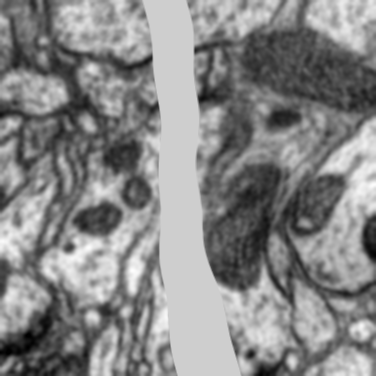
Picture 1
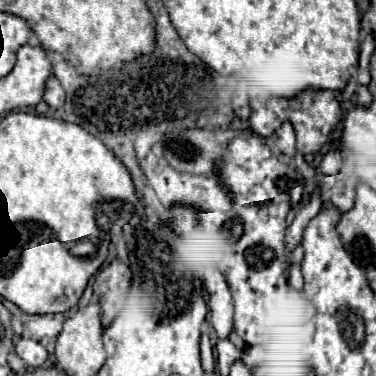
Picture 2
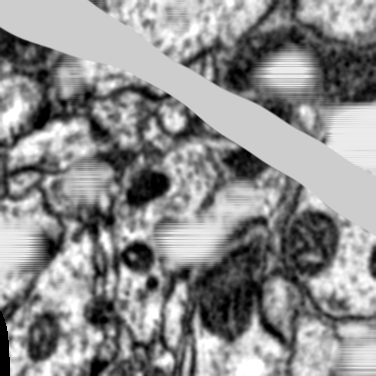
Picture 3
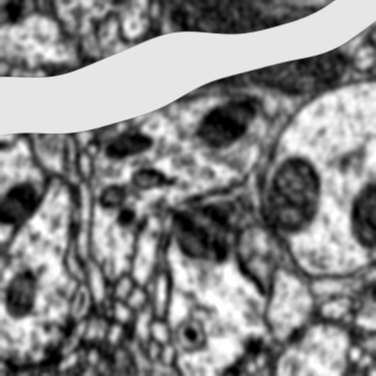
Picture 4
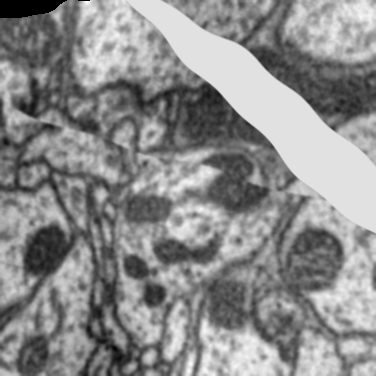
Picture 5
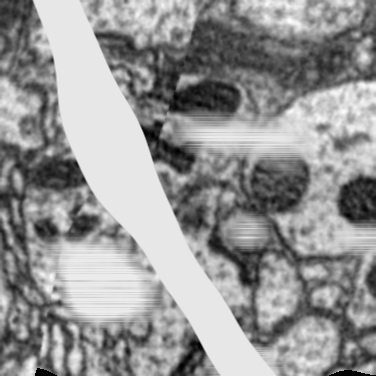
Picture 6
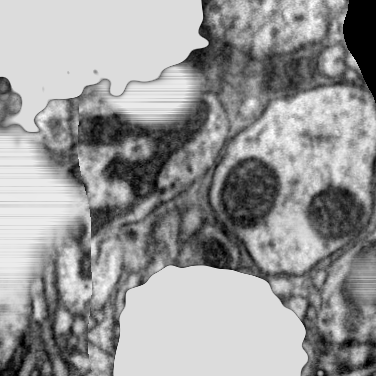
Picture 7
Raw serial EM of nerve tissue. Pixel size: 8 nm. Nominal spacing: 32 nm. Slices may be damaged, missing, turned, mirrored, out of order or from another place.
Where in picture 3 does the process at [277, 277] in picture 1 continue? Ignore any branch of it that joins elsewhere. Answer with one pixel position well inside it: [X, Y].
[281, 300]

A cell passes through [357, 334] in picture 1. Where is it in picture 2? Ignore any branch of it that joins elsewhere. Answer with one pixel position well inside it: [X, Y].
[29, 350]

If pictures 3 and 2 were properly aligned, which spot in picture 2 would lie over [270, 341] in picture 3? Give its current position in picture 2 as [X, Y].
[121, 325]

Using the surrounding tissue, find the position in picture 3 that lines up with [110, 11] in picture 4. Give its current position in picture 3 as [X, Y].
[150, 105]

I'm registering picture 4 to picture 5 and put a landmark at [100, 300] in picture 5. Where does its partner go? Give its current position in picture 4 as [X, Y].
[77, 234]

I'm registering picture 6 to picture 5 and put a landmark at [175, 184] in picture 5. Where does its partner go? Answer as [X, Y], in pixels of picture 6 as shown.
[149, 118]

